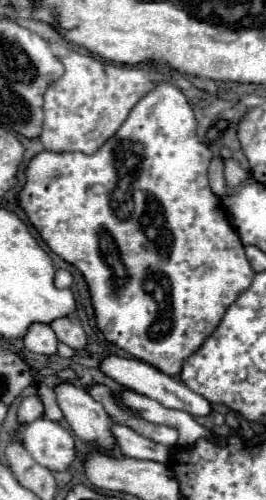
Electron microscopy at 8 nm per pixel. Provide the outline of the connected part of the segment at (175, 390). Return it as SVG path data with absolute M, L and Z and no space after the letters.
M111 355L111 357L105 357L101 361L101 371L105 375L109 375L111 379L115 379L117 383L125 385L127 389L139 393L139 395L145 395L149 399L155 399L157 403L161 403L163 407L169 407L169 409L179 409L179 411L185 411L193 417L207 417L211 415L211 403L207 399L203 399L199 393L191 391L185 383L181 383L179 379L171 377L171 375L165 375L161 373L159 369L155 369L153 365L149 363L143 363L143 361L137 361L137 359L125 359L125 357L117 357L117 355Z

